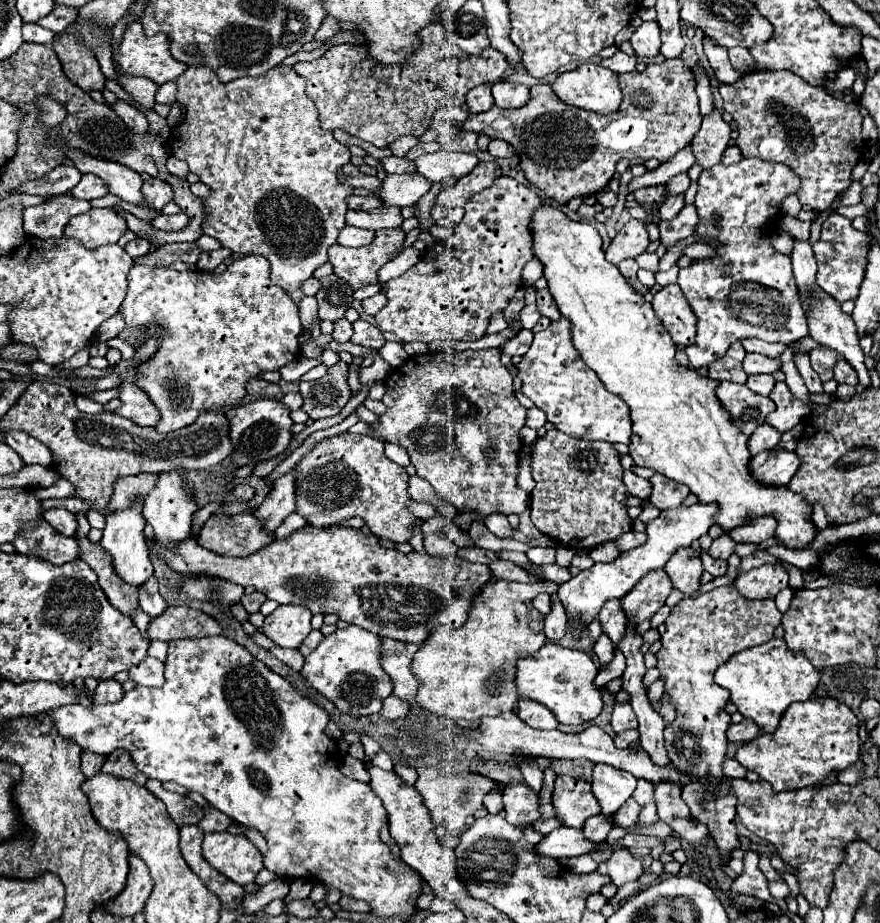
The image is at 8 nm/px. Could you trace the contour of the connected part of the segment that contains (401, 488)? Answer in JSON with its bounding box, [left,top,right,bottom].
[296,432,418,542]

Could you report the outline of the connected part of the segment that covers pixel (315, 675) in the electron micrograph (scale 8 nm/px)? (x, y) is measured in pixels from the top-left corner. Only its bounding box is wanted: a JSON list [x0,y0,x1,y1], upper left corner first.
[300,624,394,716]

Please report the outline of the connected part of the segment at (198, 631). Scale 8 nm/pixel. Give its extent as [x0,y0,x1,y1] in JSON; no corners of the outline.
[148,606,222,640]

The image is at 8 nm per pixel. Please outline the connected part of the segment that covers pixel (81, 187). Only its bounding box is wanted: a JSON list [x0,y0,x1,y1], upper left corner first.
[70,174,108,200]

